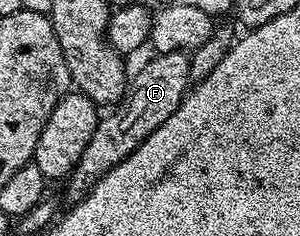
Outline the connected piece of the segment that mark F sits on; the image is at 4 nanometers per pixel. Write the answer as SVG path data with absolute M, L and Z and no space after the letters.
M186 51L154 53L152 57L153 59L134 78L132 75L128 79L125 97L106 113L110 113L106 118L104 115L98 121L83 156L79 156L79 164L67 179L69 187L66 188L65 194L70 198L70 203L80 202L100 178L111 172L111 168L127 160L127 156L131 156L131 152L135 152L135 148L139 148L139 144L143 144L143 140L147 140L151 132L155 132L165 123L167 116L177 111L181 101L189 93L190 55Z

